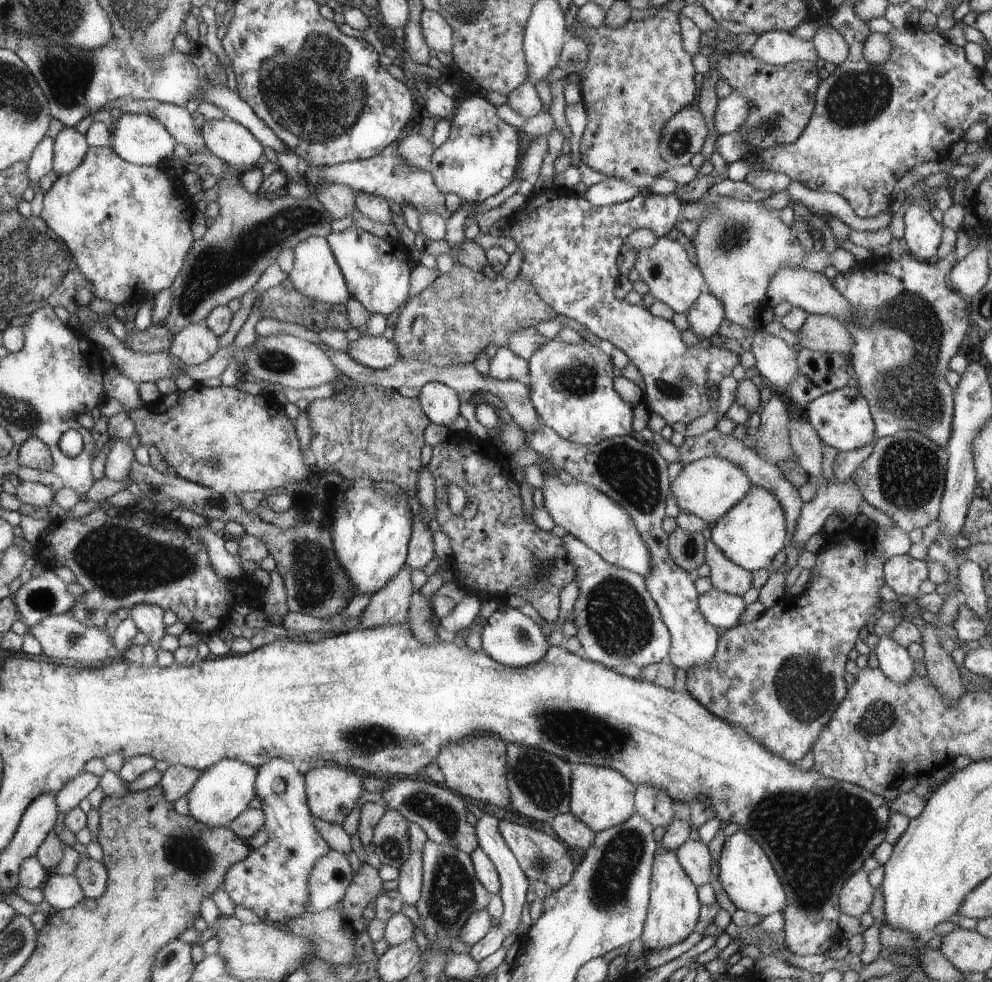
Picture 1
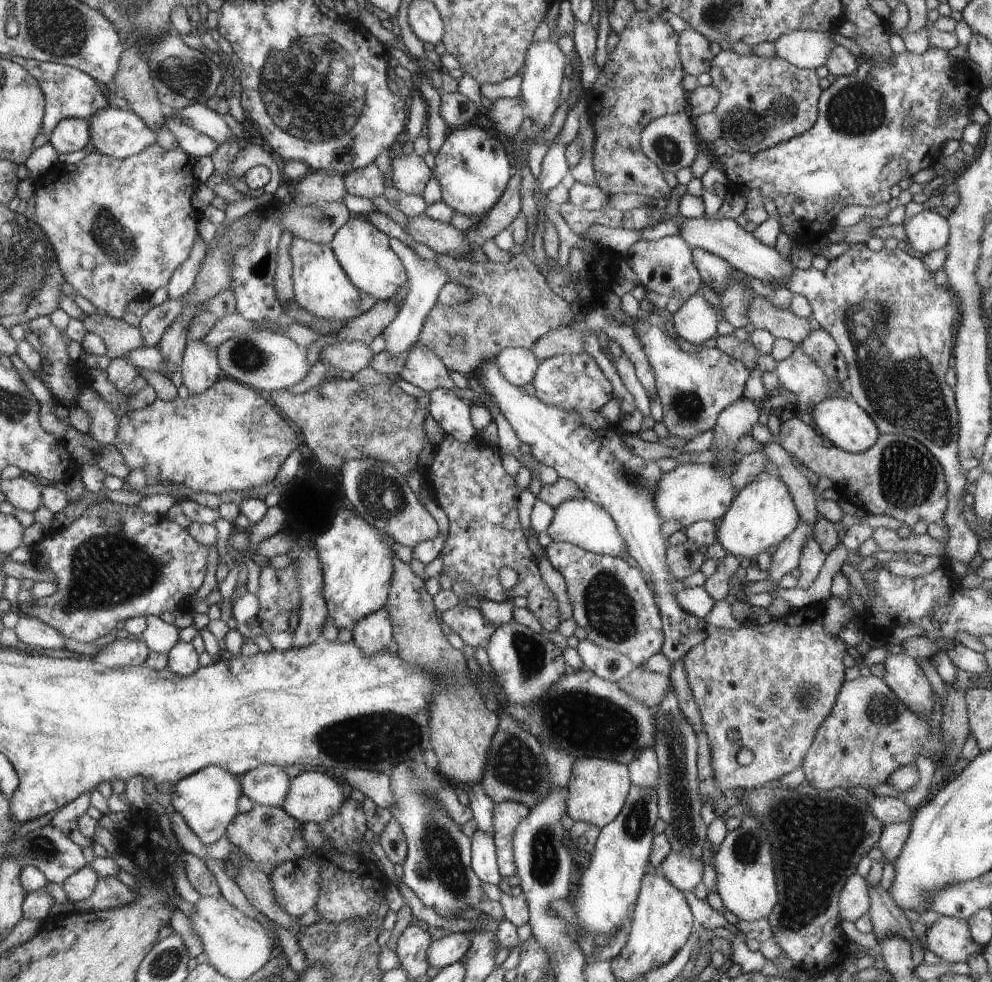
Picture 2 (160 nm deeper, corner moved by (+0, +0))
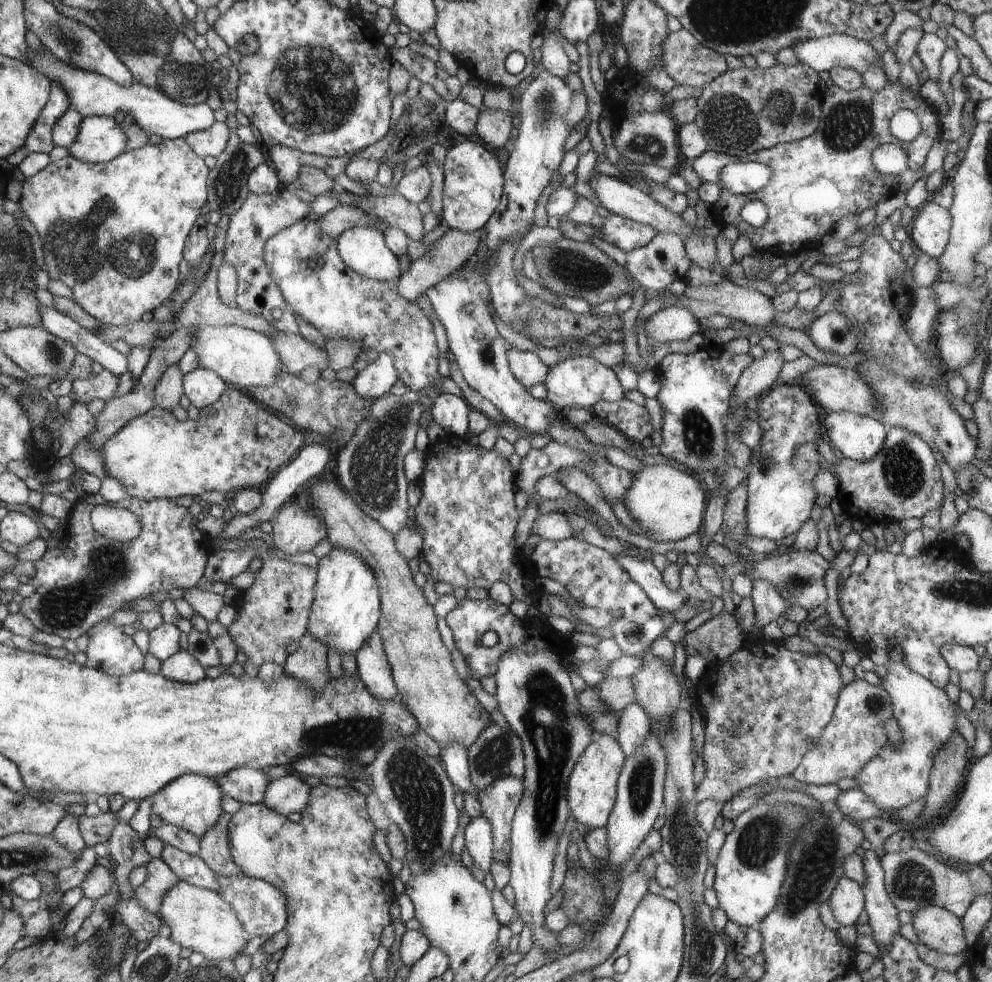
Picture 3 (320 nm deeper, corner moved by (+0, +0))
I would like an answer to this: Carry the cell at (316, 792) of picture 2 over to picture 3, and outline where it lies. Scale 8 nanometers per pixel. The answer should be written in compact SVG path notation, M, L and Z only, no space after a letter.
M289 771L287 775L272 780L261 804L286 816L291 812L304 813L310 806L308 800L310 800L310 788L302 780L298 780L295 773Z

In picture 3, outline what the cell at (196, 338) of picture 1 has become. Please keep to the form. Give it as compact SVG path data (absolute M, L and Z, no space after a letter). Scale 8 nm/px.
M200 366L183 376L183 393L199 411L214 404L227 390L227 385L214 371Z

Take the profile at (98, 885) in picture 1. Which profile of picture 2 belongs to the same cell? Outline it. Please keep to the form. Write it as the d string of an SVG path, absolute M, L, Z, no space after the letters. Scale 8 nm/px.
M104 876L104 878L98 878L92 896L85 902L76 904L75 910L79 912L116 910L120 906L130 904L132 900L136 900L136 893L133 890L114 876Z

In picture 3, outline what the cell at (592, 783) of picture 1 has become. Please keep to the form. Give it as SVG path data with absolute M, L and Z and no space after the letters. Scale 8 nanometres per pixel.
M600 733L586 747L581 758L575 764L568 783L568 800L571 805L572 816L577 822L590 828L605 827L611 816L614 798L616 798L616 780L622 772L624 751L618 746L616 737L611 734Z

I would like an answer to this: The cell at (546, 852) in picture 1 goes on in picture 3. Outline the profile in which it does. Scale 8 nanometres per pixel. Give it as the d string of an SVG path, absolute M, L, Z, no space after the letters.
M514 775L499 776L492 784L479 792L481 813L488 819L493 832L493 860L507 863L511 854L511 824L524 792L523 777Z

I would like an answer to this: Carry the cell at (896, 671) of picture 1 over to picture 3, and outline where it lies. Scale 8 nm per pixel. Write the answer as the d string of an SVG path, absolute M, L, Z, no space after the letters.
M905 662L888 664L888 674L881 679L881 687L890 695L893 717L898 721L902 743L900 748L888 741L867 765L854 776L856 789L861 790L886 816L920 798L929 789L929 774L936 753L957 730L957 703L948 699L944 689L938 688L916 674Z

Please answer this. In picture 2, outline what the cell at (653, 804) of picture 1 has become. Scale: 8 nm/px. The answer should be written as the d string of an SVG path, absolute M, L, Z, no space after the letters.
M648 746L644 752L640 752L628 764L632 784L640 788L652 788L652 792L658 794L658 782L660 782L660 766L655 752L655 748Z

